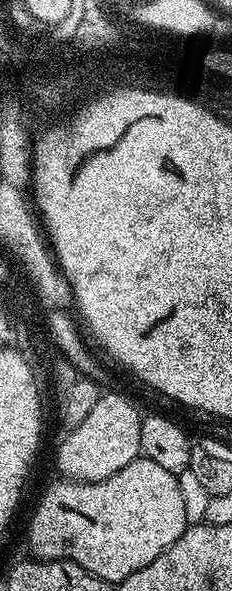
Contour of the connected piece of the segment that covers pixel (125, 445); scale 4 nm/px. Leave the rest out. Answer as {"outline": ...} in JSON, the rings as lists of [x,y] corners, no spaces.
{"outline":[[[114,393],[103,394],[84,417],[84,422],[60,440],[58,445],[58,468],[68,480],[96,482],[124,470],[128,462],[139,459],[140,426],[143,413],[133,399],[120,397]]]}

